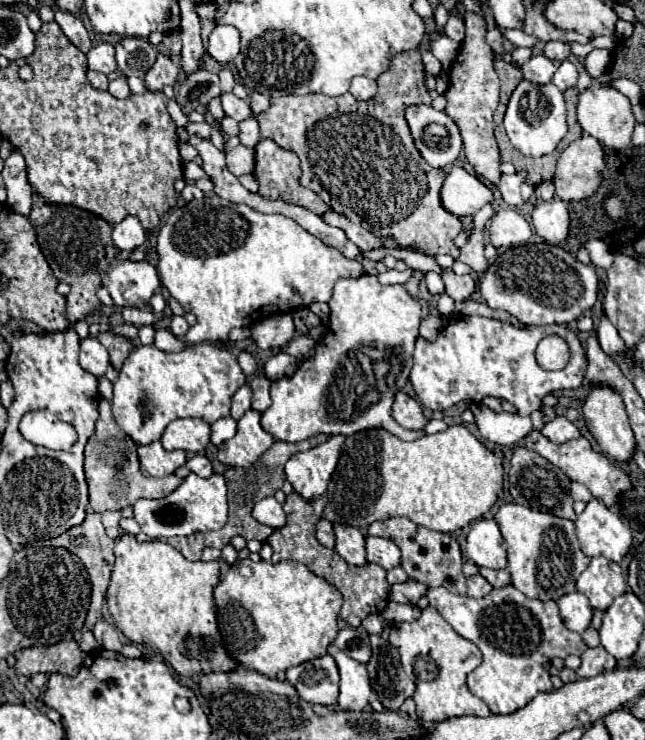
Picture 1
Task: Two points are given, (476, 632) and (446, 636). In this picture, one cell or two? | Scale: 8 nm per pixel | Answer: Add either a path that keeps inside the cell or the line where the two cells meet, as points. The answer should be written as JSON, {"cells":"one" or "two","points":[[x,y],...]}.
{"cells":"two","points":[[428,605],[436,608],[437,612],[443,616],[455,632],[458,632],[463,638],[470,640],[481,651],[482,664],[470,673]]}

